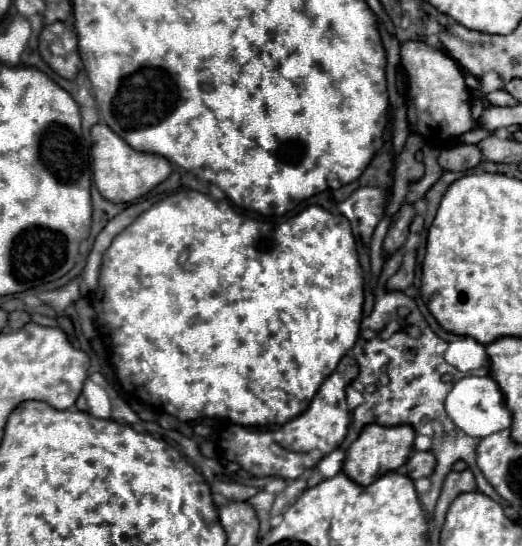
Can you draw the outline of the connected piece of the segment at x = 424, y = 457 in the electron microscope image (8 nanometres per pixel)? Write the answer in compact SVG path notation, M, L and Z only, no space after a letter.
M427 450L427 452L413 452L411 458L405 464L405 472L411 480L423 478L423 476L431 476L435 470L435 456Z

